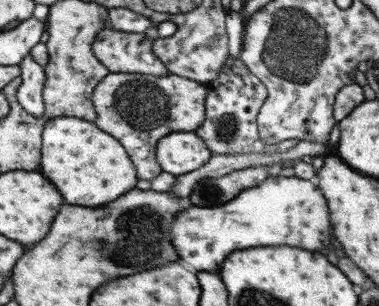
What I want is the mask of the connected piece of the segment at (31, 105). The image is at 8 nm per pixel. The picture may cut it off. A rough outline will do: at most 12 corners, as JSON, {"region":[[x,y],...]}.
{"region":[[27,55],[18,65],[16,94],[25,112],[41,116],[44,67]]}

